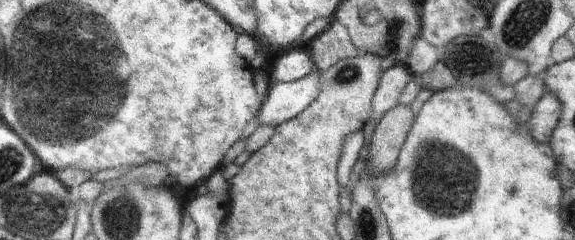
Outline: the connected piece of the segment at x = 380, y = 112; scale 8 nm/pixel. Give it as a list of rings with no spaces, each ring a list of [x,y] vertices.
[[[394,64],[388,70],[383,71],[371,102],[374,110],[372,117],[376,123],[398,105],[401,92],[411,78],[412,74],[409,73],[406,64]]]

